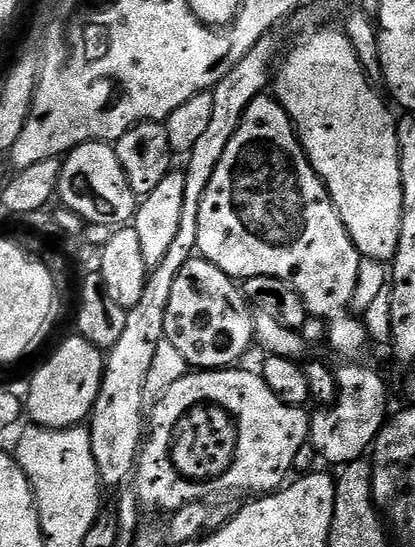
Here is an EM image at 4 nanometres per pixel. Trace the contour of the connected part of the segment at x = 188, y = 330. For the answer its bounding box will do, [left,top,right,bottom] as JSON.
[164,257,254,369]

